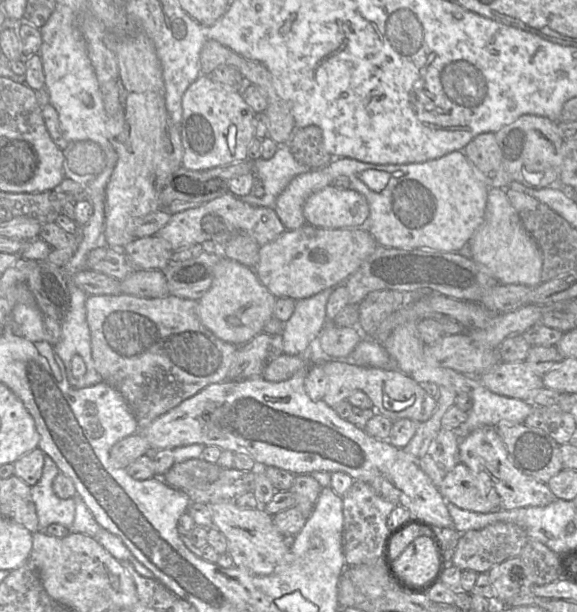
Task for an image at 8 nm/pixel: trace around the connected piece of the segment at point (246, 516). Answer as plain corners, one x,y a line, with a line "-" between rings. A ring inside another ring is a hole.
222,501
210,505
213,527
221,531
227,539
227,551
234,566
257,575
269,575
282,563
295,536
284,536
273,523
273,516
263,507
242,509
234,501

